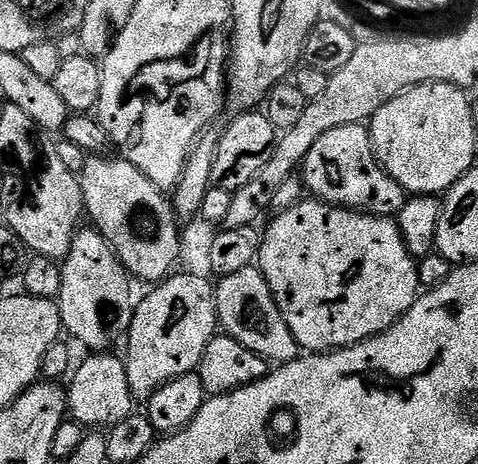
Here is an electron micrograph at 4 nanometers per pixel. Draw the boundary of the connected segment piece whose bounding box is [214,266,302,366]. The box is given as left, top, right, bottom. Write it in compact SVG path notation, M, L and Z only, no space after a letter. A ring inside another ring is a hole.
M253 266L246 270L238 270L238 274L219 277L214 291L219 327L227 335L242 342L246 350L254 350L254 354L276 366L289 364L301 355L302 349L297 344L294 334L290 334L290 326L286 326L270 294L270 286L259 267Z

